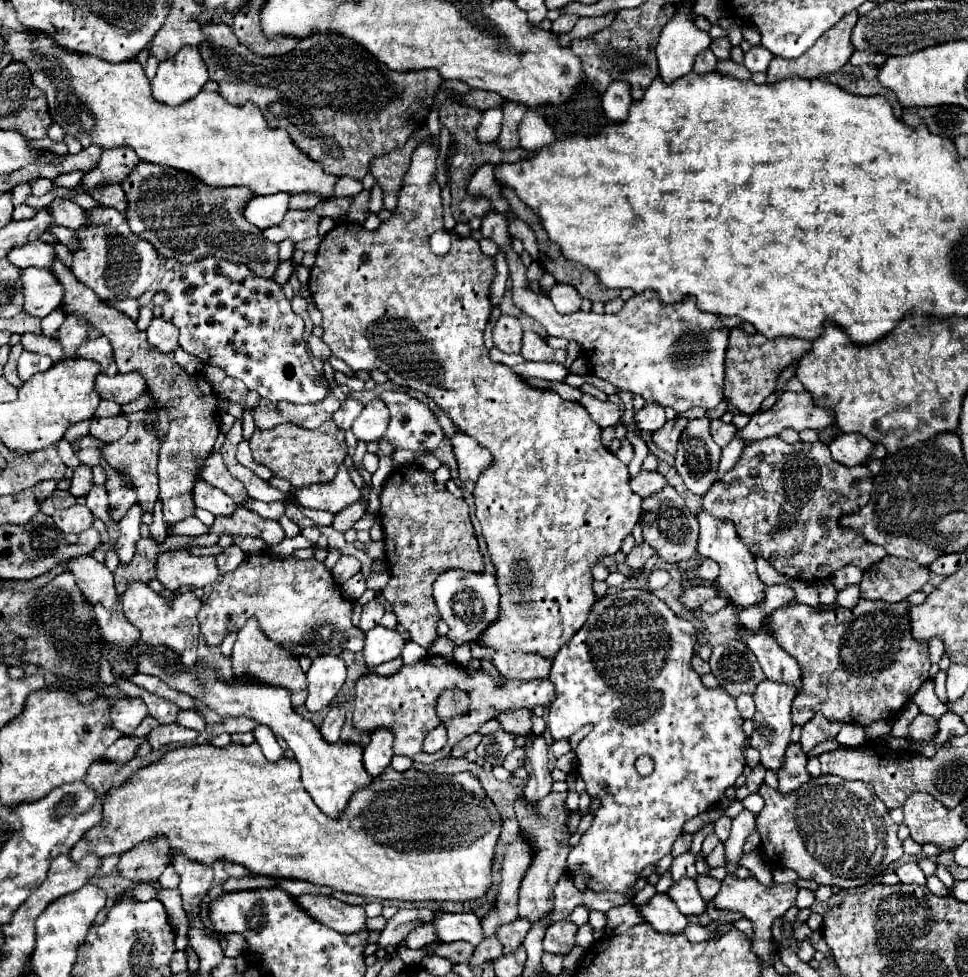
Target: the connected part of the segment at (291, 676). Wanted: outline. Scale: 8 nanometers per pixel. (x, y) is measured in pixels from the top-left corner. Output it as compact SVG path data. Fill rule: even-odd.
M248 618L248 622L238 632L238 638L232 650L232 672L234 676L240 676L240 672L248 672L250 676L266 680L266 684L288 688L292 692L292 706L300 706L306 700L306 676L298 664L298 658L284 646L272 644L272 640L260 630L256 618Z

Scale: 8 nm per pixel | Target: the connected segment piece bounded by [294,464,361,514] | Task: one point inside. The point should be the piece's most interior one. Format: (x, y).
(341, 492)

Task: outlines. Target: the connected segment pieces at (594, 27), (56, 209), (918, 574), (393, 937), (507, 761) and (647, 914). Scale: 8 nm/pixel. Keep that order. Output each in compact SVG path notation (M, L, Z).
M608 14L608 16L602 16L602 18L580 18L576 22L576 26L568 34L554 34L554 36L556 36L556 40L558 40L560 46L566 46L568 48L572 40L590 38L596 32L608 28L612 24L612 20L614 20L614 14Z
M54 198L46 206L46 210L56 220L56 224L66 226L66 228L72 228L72 230L84 226L84 222L88 220L86 214L84 214L84 210L78 204L74 204L72 200L66 200L66 198Z
M886 556L870 570L864 572L860 582L862 598L900 602L912 592L922 590L928 582L928 568L916 564L914 560L904 560L898 556Z
M426 908L420 910L398 910L394 918L388 920L384 930L380 932L378 938L378 948L388 948L388 946L398 946L408 932L418 924L418 922L430 922L432 912Z
M516 748L516 750L512 750L506 758L504 758L504 762L502 762L502 766L506 768L506 770L516 770L516 768L520 768L522 764L526 762L526 756L524 756L524 750L522 748Z
M656 894L648 904L640 906L640 914L654 926L654 930L666 934L682 934L688 924L688 918L666 894Z

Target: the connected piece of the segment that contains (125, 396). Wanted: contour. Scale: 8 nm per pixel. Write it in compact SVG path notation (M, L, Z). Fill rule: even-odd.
M128 372L128 374L100 374L96 378L96 390L104 400L112 400L116 404L128 404L136 400L138 396L146 394L146 380L140 372Z

